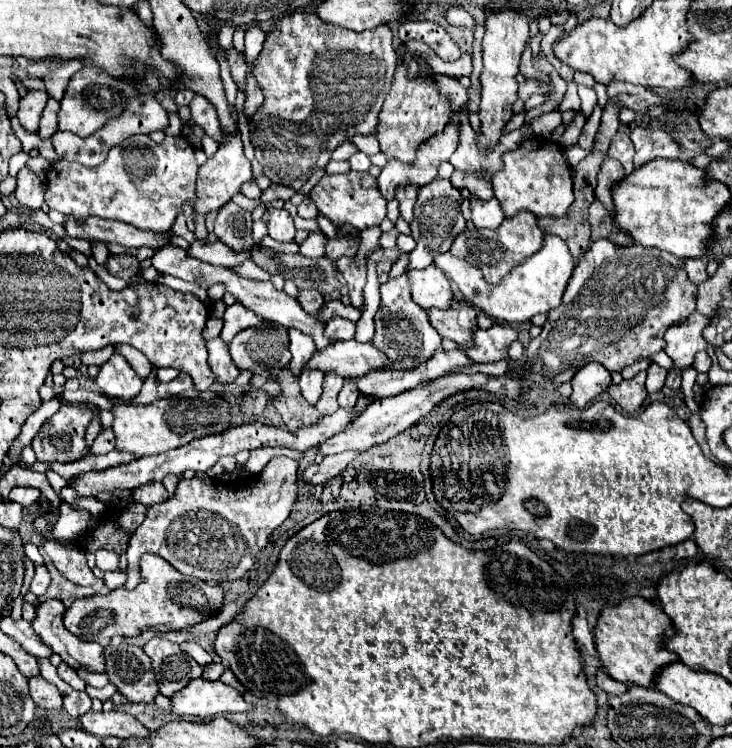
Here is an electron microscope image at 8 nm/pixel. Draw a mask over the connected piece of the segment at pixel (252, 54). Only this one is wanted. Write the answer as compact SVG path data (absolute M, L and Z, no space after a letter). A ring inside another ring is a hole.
M258 24L246 28L246 48L244 48L244 54L246 54L248 62L254 62L256 56L260 54L262 44L264 44L264 36L266 34L264 34L264 30Z

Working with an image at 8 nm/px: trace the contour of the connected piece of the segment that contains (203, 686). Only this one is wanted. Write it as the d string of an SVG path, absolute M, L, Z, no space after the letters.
M204 678L192 680L186 688L176 692L172 698L172 714L192 716L200 720L212 720L224 712L246 712L252 706L224 682L208 682Z

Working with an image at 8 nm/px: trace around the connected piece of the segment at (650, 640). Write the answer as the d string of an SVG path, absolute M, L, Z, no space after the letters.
M628 598L618 606L604 606L598 614L598 622L594 626L594 644L598 658L608 672L618 682L650 686L654 674L670 662L676 662L678 656L662 648L662 640L672 636L670 618L662 612L662 608L654 608L652 602L644 598Z

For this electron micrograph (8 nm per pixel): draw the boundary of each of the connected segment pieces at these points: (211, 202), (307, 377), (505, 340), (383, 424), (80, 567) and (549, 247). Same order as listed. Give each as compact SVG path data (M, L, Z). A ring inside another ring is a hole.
M240 136L236 138L226 138L218 152L208 158L208 162L200 168L198 172L198 186L196 186L196 204L194 204L194 210L196 210L196 218L194 218L194 226L196 226L196 240L206 240L206 228L204 228L204 218L210 210L220 210L234 194L240 192L240 186L244 182L252 180L252 166L250 162L246 160L244 152L242 152L242 140Z
M304 370L298 380L300 380L302 396L304 396L310 404L316 404L318 398L320 398L320 394L322 394L324 372L322 372L322 370Z
M494 324L488 330L476 330L476 346L466 350L474 362L498 362L508 358L508 348L516 340L516 330L508 324Z
M454 372L454 374L446 374L442 378L436 378L424 386L416 386L410 390L404 390L396 396L390 398L376 398L372 402L372 406L368 406L346 430L342 430L340 434L332 436L330 440L326 440L320 446L320 454L338 454L338 452L346 452L346 450L356 450L356 452L364 452L376 444L382 444L386 440L390 440L392 436L400 434L402 430L406 430L408 426L412 426L418 418L426 416L438 402L446 400L448 396L454 396L458 392L476 388L476 386L484 386L484 382L488 382L488 374L464 374L464 372Z
M48 540L44 542L44 552L50 556L50 560L54 562L54 566L58 568L58 572L80 586L90 586L94 588L98 594L106 592L106 584L102 578L96 578L92 574L92 570L86 564L86 554L84 550L76 550L76 544L64 544L64 542L54 542Z
M546 234L544 246L536 254L526 258L520 266L516 266L496 286L488 284L478 268L468 264L462 258L456 258L450 252L440 254L436 258L436 266L456 282L456 286L460 288L460 292L464 294L464 298L470 304L484 310L492 318L512 324L512 322L526 322L536 314L546 314L552 308L556 308L562 302L562 294L568 286L568 280L570 280L576 264L574 264L572 254L568 254L566 242L562 238L552 236L552 234Z

